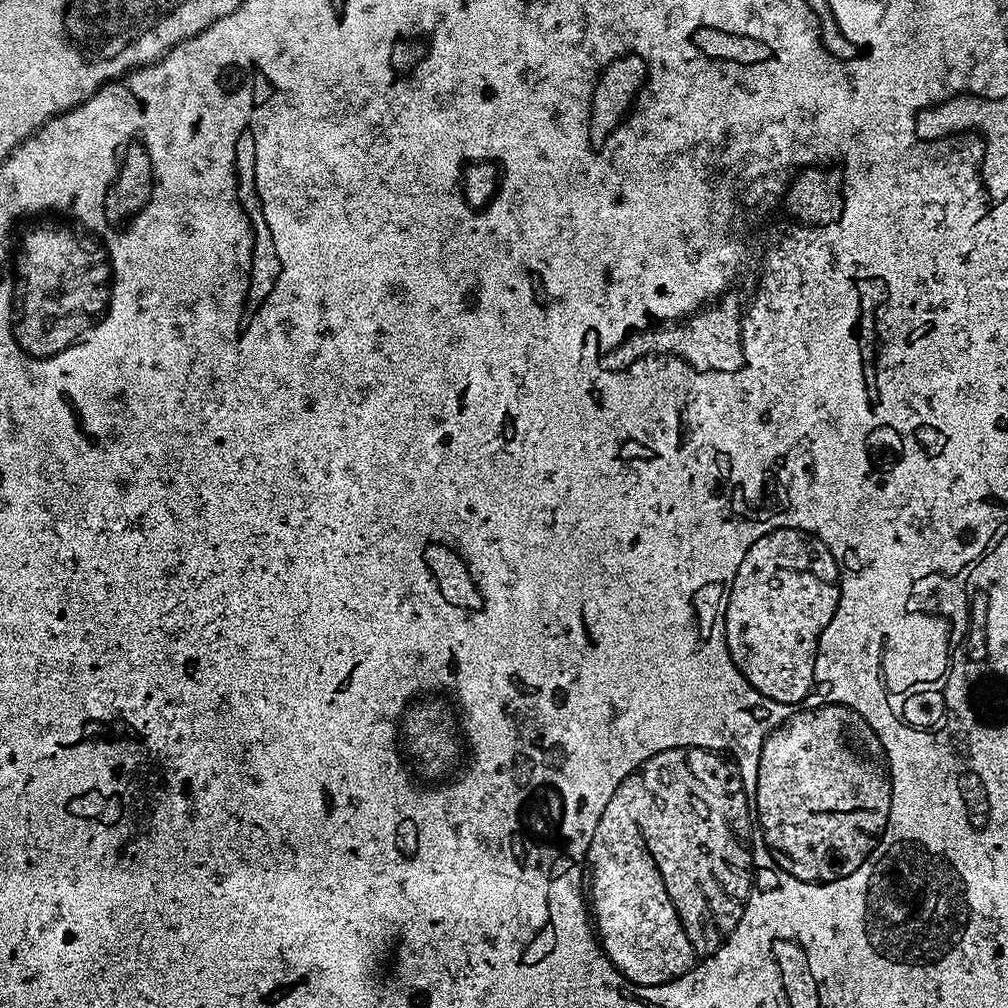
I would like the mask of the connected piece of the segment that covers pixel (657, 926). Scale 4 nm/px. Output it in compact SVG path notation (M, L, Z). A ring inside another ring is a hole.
M628 784L616 792L616 800L608 806L604 820L600 820L600 828L595 832L588 847L592 852L592 866L596 868L596 900L590 908L601 948L615 968L635 984L662 985L677 980L698 962L698 952L691 946L678 906L667 893L662 876L649 860L640 836L636 834L636 825L628 816Z

